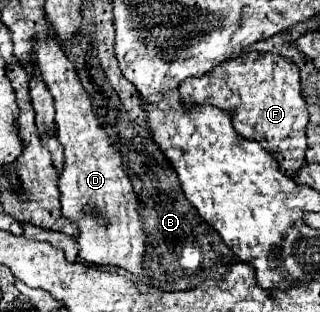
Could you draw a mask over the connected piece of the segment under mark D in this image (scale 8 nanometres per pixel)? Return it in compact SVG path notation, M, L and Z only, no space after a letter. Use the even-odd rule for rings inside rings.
M55 39L37 43L35 59L41 79L55 99L57 139L65 147L63 175L59 179L61 207L63 217L73 221L79 229L79 233L73 235L79 245L79 257L87 263L117 265L137 275L141 273L141 257L145 253L145 231L138 213L137 196L121 165L121 155L99 125L91 99L77 79L75 65L65 57L61 45ZM85 205L93 205L93 211L87 213Z

